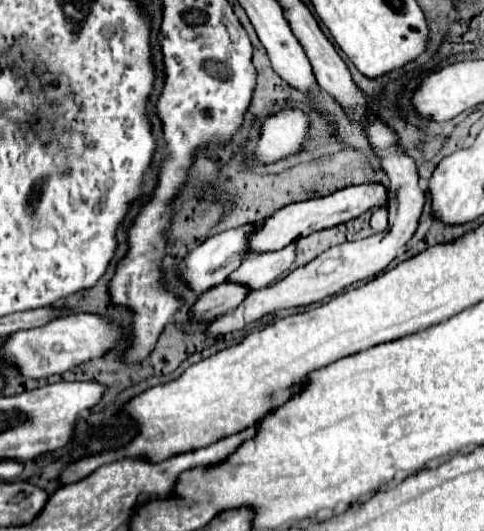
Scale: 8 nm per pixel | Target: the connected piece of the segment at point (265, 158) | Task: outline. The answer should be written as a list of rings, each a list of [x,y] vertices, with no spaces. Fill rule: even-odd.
[[[281,110],[263,122],[261,140],[253,164],[269,164],[301,150],[305,134],[309,132],[307,116],[301,110]]]

